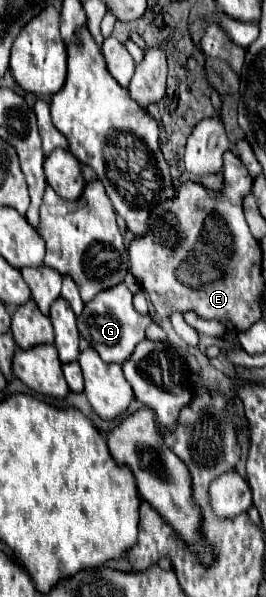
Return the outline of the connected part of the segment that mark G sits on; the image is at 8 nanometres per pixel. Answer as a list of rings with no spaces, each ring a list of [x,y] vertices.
[[[117,284],[97,294],[97,298],[93,298],[83,306],[81,316],[77,318],[81,338],[85,338],[91,344],[91,348],[99,352],[103,362],[115,364],[123,364],[129,358],[129,354],[133,354],[135,346],[145,338],[145,330],[149,324],[151,324],[149,316],[141,316],[135,312],[133,294],[125,284]]]

